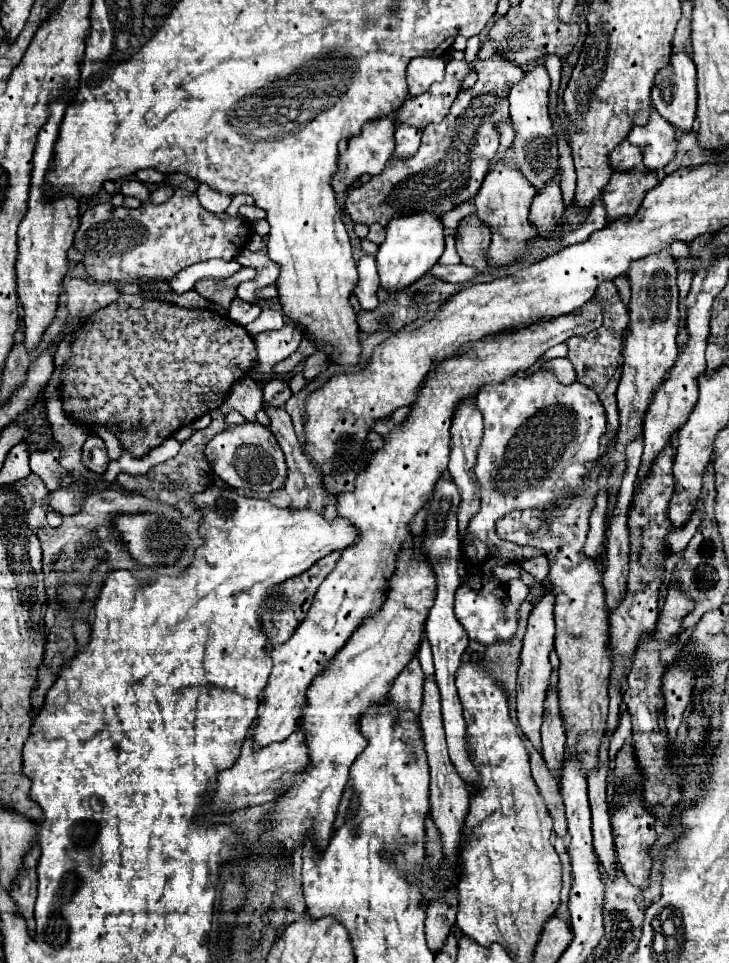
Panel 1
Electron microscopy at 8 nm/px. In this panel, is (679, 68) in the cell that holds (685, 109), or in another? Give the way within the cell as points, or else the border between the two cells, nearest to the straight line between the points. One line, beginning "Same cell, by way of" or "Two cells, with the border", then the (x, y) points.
Same cell, by way of (682, 89)

